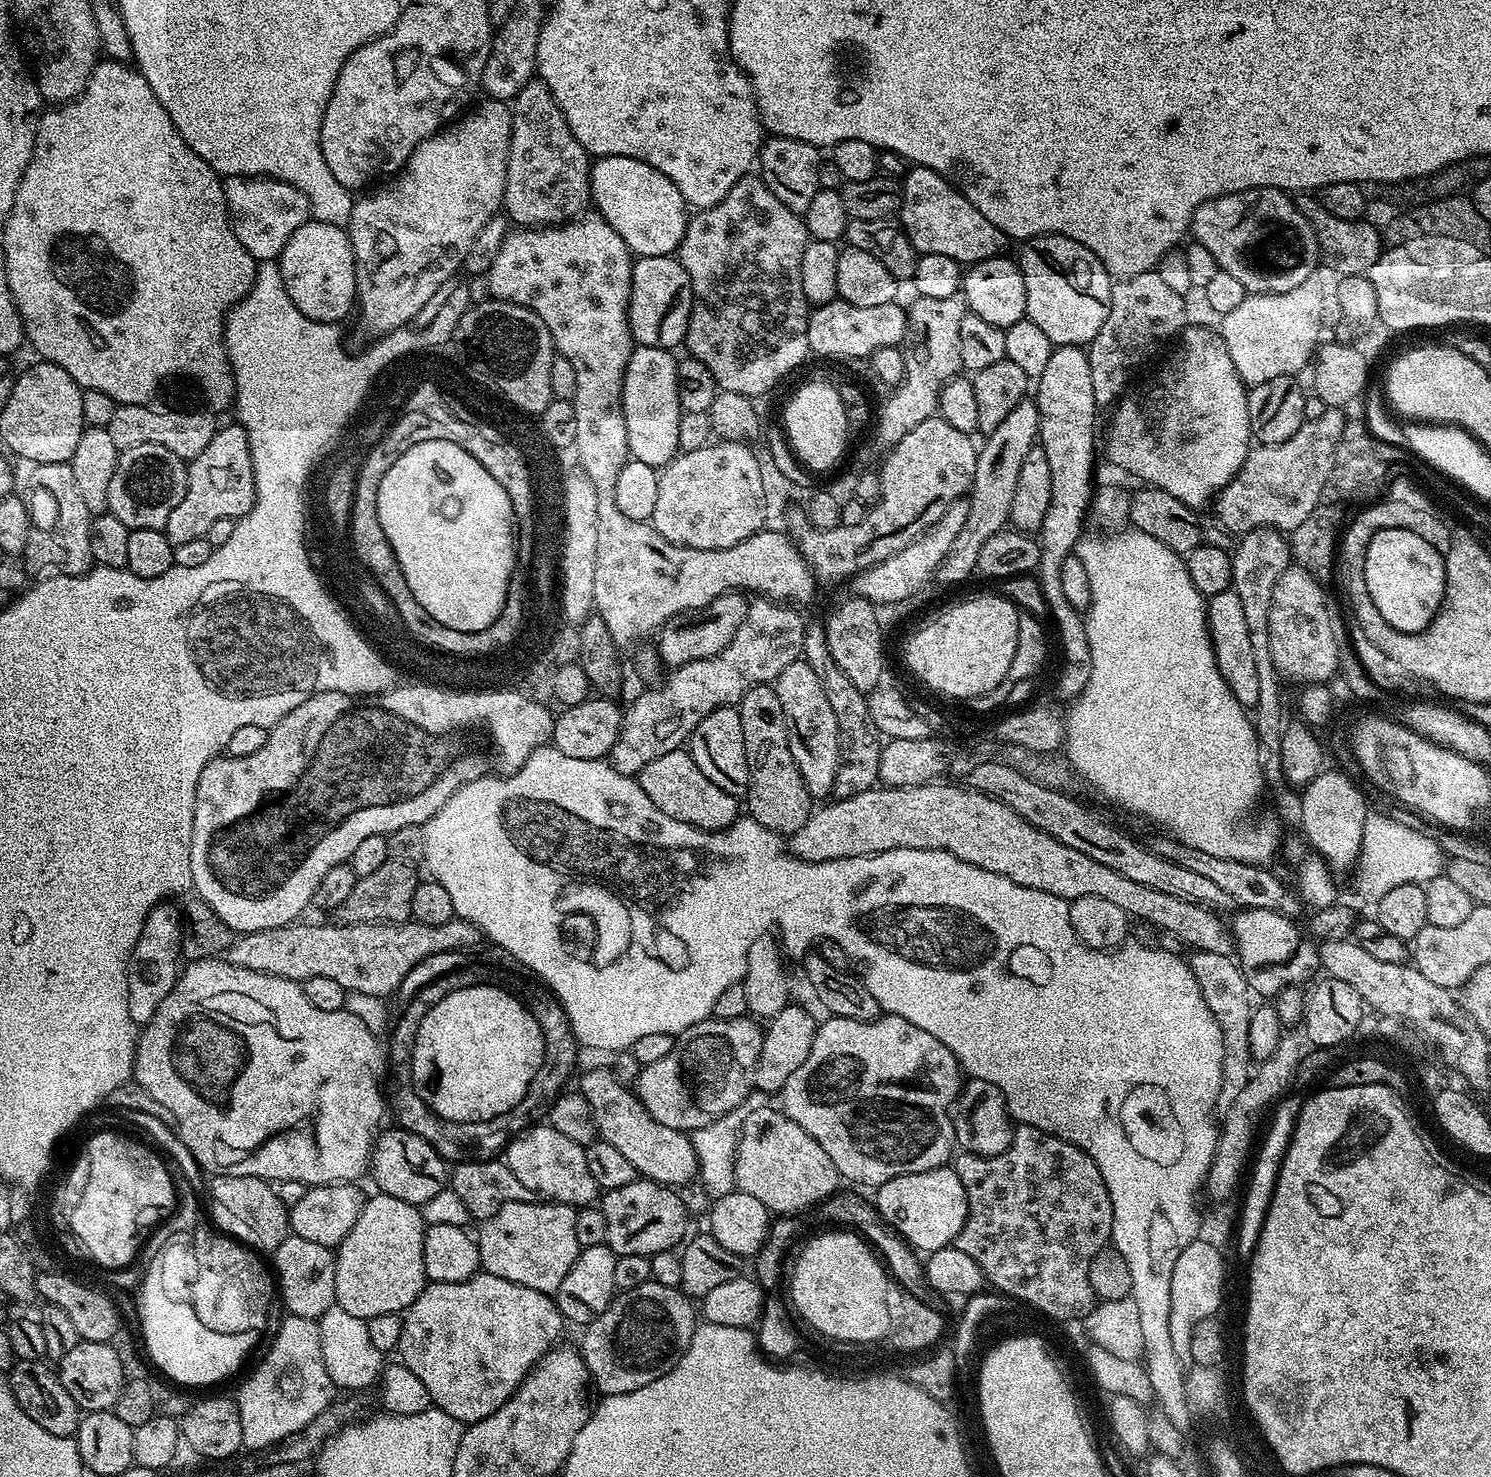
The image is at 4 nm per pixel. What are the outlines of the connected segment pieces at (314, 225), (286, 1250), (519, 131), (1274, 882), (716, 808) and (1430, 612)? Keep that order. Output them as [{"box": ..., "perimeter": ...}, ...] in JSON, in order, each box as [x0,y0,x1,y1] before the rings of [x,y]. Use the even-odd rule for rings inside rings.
[{"box":[278,219,356,324],"perimeter":[[[309,219],[308,223],[294,230],[290,242],[286,242],[278,257],[278,263],[282,282],[286,282],[294,306],[298,306],[306,318],[336,324],[351,308],[353,311],[356,304],[356,259],[352,239],[345,229]]]},{"box":[274,1235,336,1321],"perimeter":[[[288,1235],[274,1253],[276,1259],[276,1280],[280,1283],[280,1296],[284,1299],[287,1311],[306,1318],[319,1321],[326,1310],[336,1303],[336,1258],[333,1249],[318,1246],[318,1242],[309,1242],[306,1238]]]},{"box":[503,78,590,228],"perimeter":[[[533,78],[511,101],[512,133],[506,166],[503,211],[513,225],[551,228],[576,219],[590,204],[590,157],[574,138],[544,81]]]},{"box":[1150,835,1302,918],"perimeter":[[[1167,835],[1156,836],[1150,840],[1150,847],[1154,854],[1162,858],[1170,858],[1178,861],[1186,870],[1194,870],[1198,874],[1203,874],[1210,878],[1218,887],[1231,894],[1238,906],[1245,908],[1257,908],[1258,910],[1274,910],[1284,918],[1296,918],[1302,909],[1302,901],[1295,891],[1288,892],[1288,888],[1264,866],[1255,864],[1243,864],[1237,860],[1227,860],[1226,858],[1214,858],[1214,854],[1202,854],[1202,850],[1185,848],[1179,839],[1169,838]],[[1165,836],[1165,837],[1164,837]],[[1172,839],[1172,840],[1167,840]]]},{"box":[638,749,739,831],"perimeter":[[[685,749],[674,750],[650,762],[639,772],[638,779],[643,792],[654,806],[675,821],[686,822],[708,831],[720,831],[728,828],[739,817],[739,799],[719,789],[698,769],[691,753]]]},{"box":[1366,526,1444,632],"perimeter":[[[1408,526],[1378,530],[1366,550],[1367,589],[1383,618],[1399,632],[1422,632],[1436,617],[1444,597],[1444,557]]]}]

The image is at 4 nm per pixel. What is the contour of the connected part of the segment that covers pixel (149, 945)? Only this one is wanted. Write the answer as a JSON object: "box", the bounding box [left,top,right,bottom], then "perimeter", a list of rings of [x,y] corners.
{"box":[128,902,182,1026],"perimeter":[[[161,902],[146,918],[142,934],[132,951],[128,963],[128,1001],[130,1018],[137,1026],[143,1026],[154,1018],[154,1010],[162,1006],[162,998],[170,994],[182,971],[182,953],[180,951],[180,930],[182,916],[172,902]]]}

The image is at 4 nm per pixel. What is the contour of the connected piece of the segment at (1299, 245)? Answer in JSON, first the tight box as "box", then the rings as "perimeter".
{"box":[1190,188,1321,294],"perimeter":[[[1251,188],[1202,202],[1192,219],[1190,236],[1195,243],[1206,246],[1206,250],[1214,254],[1214,262],[1220,271],[1238,278],[1249,294],[1282,294],[1286,290],[1294,290],[1294,286],[1302,286],[1306,278],[1314,275],[1312,268],[1296,267],[1303,260],[1317,265],[1321,263],[1320,247],[1311,222],[1300,213],[1293,197],[1278,188]]]}

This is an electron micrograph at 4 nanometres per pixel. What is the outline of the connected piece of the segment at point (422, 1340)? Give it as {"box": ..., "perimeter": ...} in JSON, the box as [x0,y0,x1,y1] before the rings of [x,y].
{"box":[398,1270,566,1426],"perimeter":[[[483,1270],[462,1282],[425,1283],[416,1301],[403,1313],[403,1318],[402,1338],[400,1339],[400,1347],[398,1349],[399,1359],[410,1370],[414,1370],[414,1375],[422,1381],[422,1386],[426,1386],[426,1390],[430,1390],[430,1398],[433,1405],[441,1408],[443,1412],[450,1414],[450,1418],[459,1420],[465,1426],[477,1424],[482,1418],[494,1414],[494,1410],[501,1408],[518,1390],[520,1383],[528,1377],[528,1373],[540,1363],[541,1358],[547,1352],[557,1347],[559,1340],[556,1339],[559,1338],[560,1331],[566,1327],[564,1315],[558,1310],[555,1299],[549,1293],[530,1290],[530,1286],[518,1286],[518,1282],[510,1282],[506,1278],[498,1278],[494,1274]]]}

